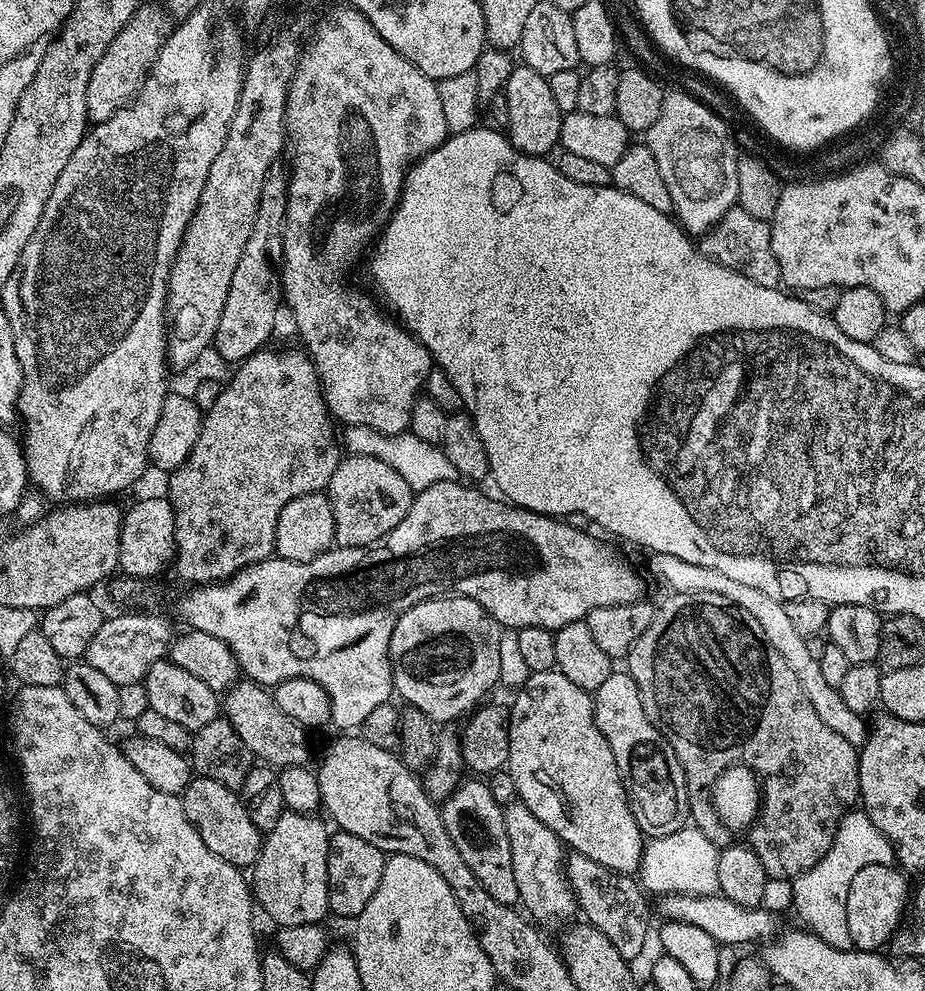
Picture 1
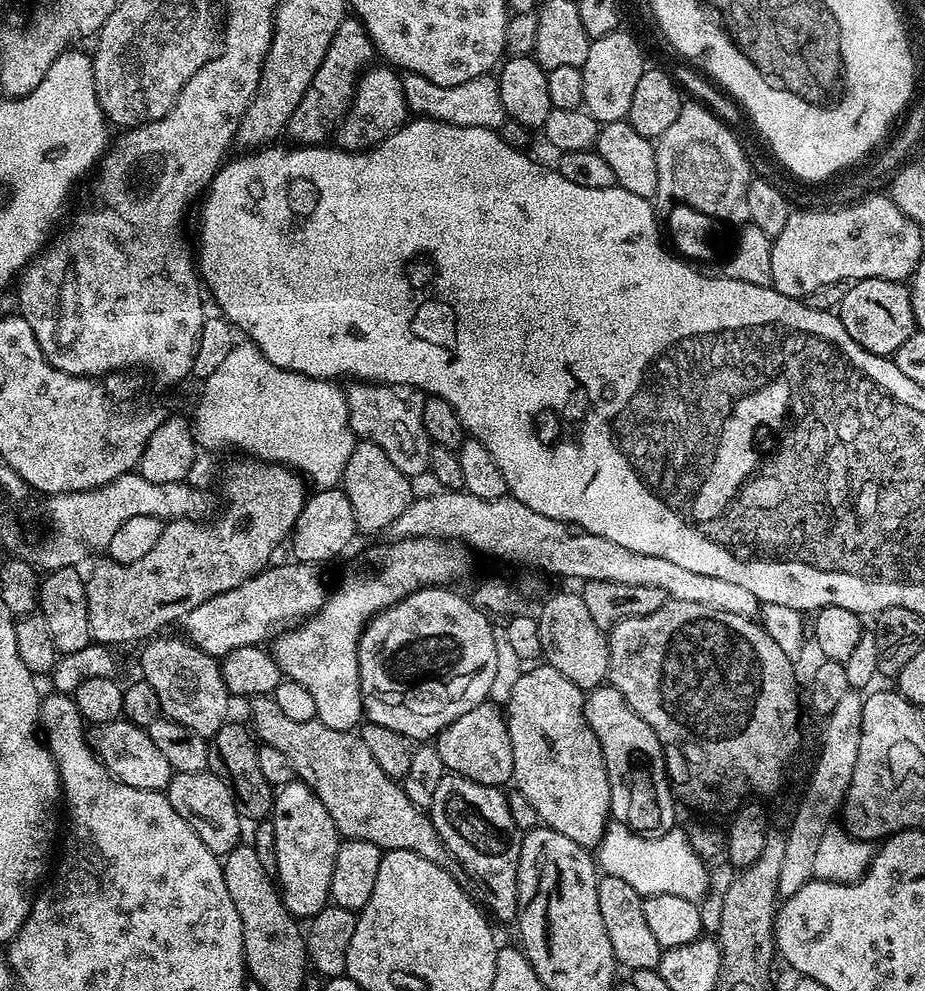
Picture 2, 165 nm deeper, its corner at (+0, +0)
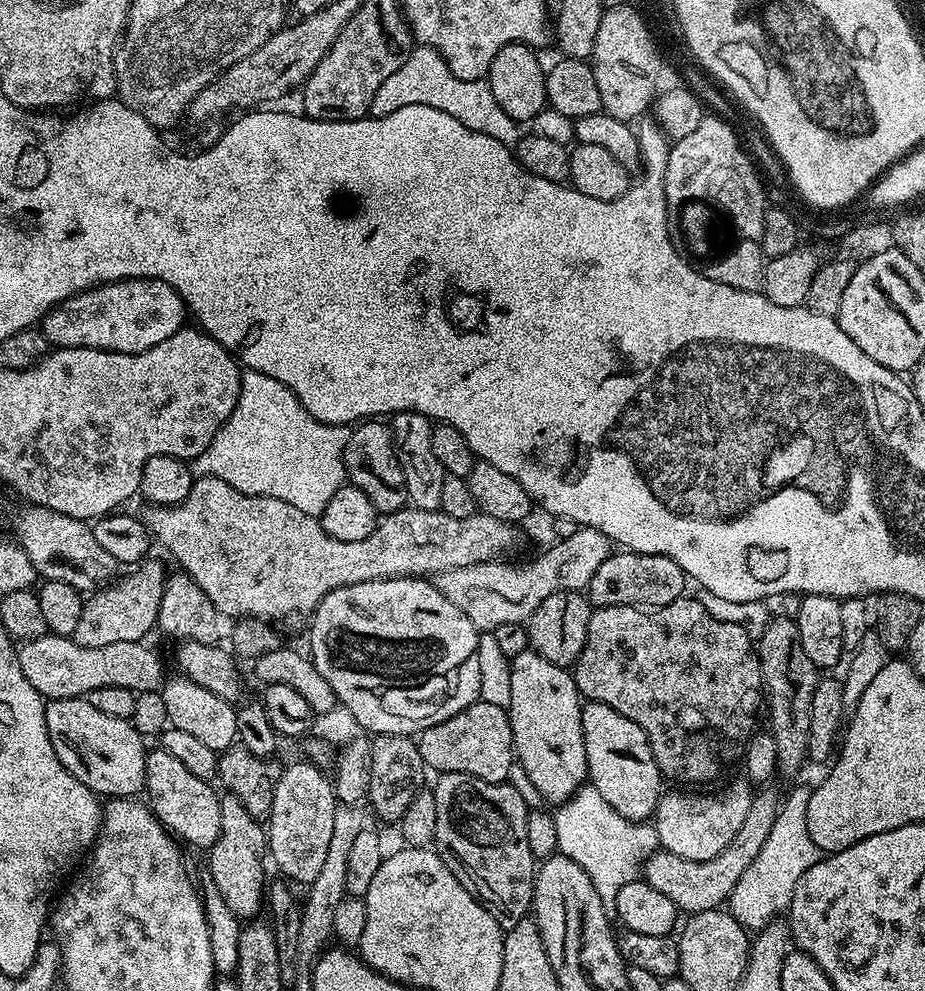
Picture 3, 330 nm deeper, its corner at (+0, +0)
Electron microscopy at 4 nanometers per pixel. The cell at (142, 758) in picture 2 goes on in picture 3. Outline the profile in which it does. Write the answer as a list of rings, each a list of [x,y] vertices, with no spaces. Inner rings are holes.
[[[79,696],[47,701],[44,714],[46,730],[50,734],[50,742],[54,746],[58,762],[62,762],[62,766],[66,766],[66,770],[70,770],[70,774],[74,774],[74,778],[82,782],[82,786],[86,786],[100,798],[136,798],[143,793],[148,752],[144,748],[145,737],[134,730],[131,720],[110,718],[110,714],[102,714],[102,710],[90,706],[87,698]]]

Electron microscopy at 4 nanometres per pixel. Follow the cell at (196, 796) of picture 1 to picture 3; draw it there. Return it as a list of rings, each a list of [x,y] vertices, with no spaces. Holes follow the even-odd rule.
[[[159,746],[153,748],[148,752],[145,764],[143,795],[148,807],[177,841],[201,850],[212,848],[214,842],[218,842],[218,834],[222,834],[218,792],[212,789],[213,785],[209,781],[190,774],[190,770],[186,770],[186,766],[182,766],[174,754]]]

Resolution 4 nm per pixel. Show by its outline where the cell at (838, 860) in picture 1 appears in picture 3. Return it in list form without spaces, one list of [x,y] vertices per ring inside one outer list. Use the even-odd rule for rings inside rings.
[[[781,810],[778,818],[774,818],[774,826],[770,829],[770,835],[766,837],[762,850],[758,850],[758,858],[754,858],[746,874],[742,874],[733,892],[729,894],[726,901],[727,911],[744,928],[765,928],[789,907],[790,885],[799,880],[802,874],[806,874],[806,870],[810,870],[810,866],[814,866],[821,856],[821,845],[816,844],[814,838],[810,838],[810,830],[803,815],[796,814],[788,820],[788,812]]]

